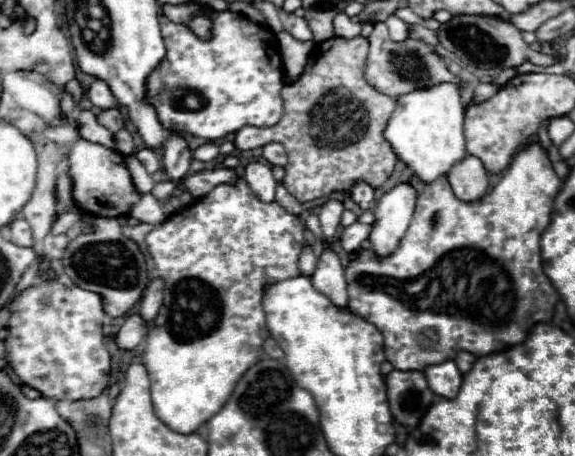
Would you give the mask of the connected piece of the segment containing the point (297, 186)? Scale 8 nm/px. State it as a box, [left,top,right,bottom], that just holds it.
[234,36,398,202]

